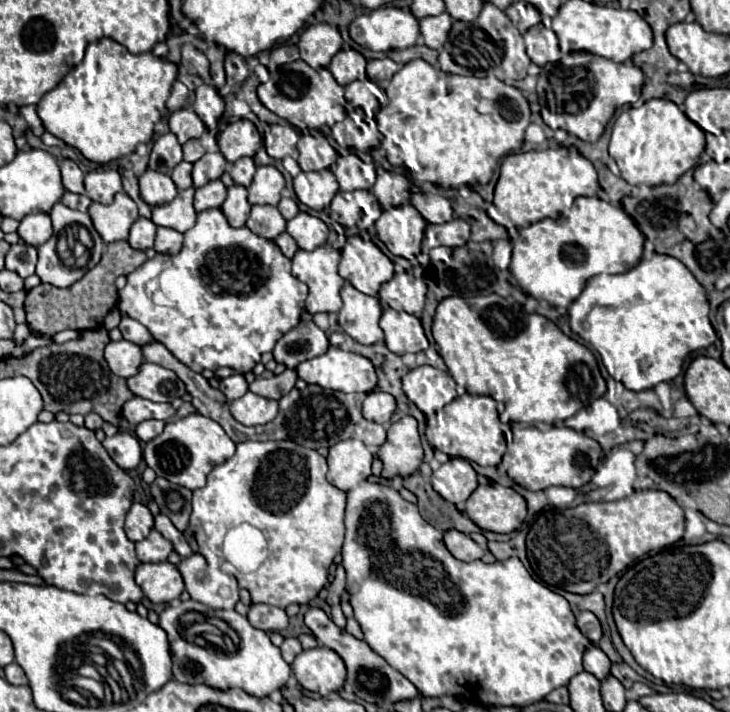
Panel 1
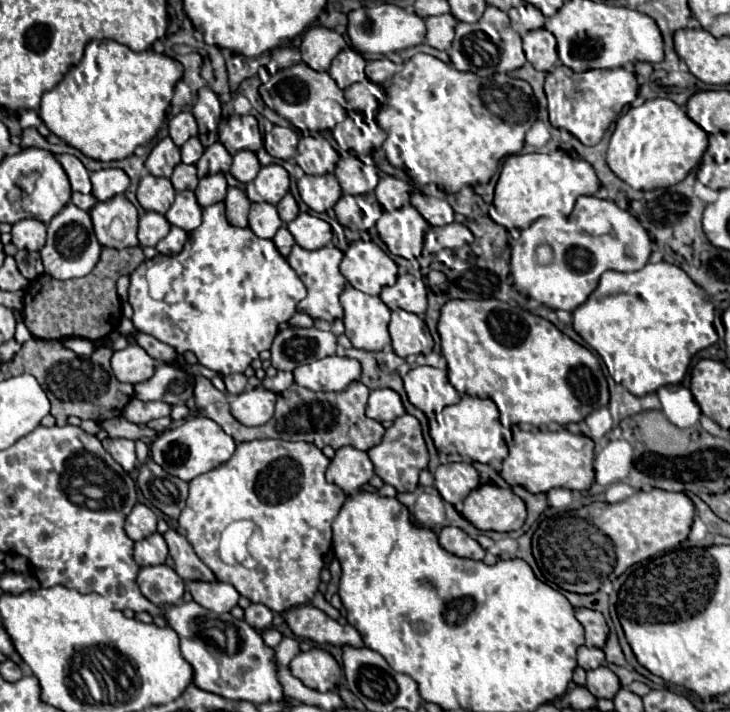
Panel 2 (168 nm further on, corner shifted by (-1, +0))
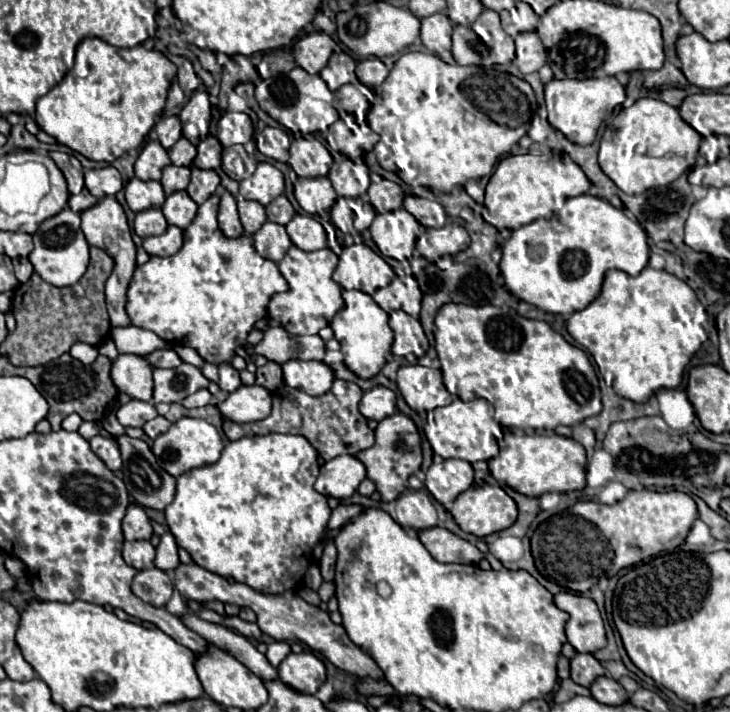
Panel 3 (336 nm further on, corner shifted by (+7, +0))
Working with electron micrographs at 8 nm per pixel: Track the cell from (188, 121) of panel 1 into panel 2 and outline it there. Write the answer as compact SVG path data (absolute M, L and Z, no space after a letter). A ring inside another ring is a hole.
M179 112L171 122L169 122L169 136L177 146L183 146L191 136L199 136L197 120L191 112Z

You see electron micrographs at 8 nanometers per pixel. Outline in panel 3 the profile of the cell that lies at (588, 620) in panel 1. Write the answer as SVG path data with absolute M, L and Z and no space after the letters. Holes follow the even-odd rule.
M559 592L553 596L553 602L559 610L569 614L565 636L577 652L593 654L607 646L603 620L597 604L591 598L579 596L575 592Z

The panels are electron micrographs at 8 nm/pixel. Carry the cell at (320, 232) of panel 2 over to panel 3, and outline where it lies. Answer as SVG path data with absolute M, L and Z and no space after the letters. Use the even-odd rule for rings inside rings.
M295 214L295 218L285 226L291 242L301 250L321 250L327 246L327 232L325 228L313 218L305 214Z

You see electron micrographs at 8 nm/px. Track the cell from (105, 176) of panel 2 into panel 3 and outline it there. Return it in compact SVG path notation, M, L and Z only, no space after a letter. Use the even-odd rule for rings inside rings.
M105 166L105 168L87 170L85 186L95 198L103 198L103 196L117 194L123 188L123 180L121 180L121 174L117 172L117 168Z

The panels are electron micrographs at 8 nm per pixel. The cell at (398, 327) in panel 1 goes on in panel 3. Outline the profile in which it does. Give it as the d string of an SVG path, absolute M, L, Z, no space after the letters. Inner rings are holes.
M395 310L389 314L389 324L395 332L395 342L393 342L393 354L397 356L423 356L425 354L425 332L419 324L417 318L405 314L403 310Z

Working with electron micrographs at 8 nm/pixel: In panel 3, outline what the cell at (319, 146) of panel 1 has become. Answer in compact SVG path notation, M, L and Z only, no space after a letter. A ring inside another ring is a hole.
M314 137L295 138L289 149L289 166L301 178L327 176L334 158L330 151Z

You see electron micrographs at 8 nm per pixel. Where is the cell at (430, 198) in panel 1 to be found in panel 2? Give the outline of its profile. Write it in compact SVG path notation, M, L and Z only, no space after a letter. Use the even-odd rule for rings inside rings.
M428 184L421 189L417 189L411 194L411 204L419 210L419 214L431 224L431 226L443 226L453 222L453 208L449 206L447 194L435 184Z

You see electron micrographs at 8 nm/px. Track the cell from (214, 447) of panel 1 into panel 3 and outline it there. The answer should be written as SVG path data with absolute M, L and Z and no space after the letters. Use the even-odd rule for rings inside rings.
M181 418L181 420L173 422L171 428L153 442L153 454L157 456L159 466L175 478L187 470L215 464L221 456L221 450L223 450L221 434L217 432L215 426L211 426L209 422L205 422L201 418Z

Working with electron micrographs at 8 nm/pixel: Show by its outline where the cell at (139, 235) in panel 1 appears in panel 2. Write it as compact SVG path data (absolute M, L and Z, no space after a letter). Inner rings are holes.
M145 212L139 218L139 244L141 246L157 246L157 242L167 236L171 224L165 220L163 214Z

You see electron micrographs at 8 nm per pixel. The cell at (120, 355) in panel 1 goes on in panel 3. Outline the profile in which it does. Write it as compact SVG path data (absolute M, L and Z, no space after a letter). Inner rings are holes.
M121 354L111 368L111 378L119 392L151 402L153 398L153 368L151 364L135 354Z

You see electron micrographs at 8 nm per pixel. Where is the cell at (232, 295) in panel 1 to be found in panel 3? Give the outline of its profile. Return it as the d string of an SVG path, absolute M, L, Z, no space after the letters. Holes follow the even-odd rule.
M213 194L199 206L195 220L185 230L183 248L169 258L151 256L147 264L137 266L127 292L127 314L133 326L151 330L169 344L191 346L205 362L211 362L215 366L219 366L221 362L231 362L231 358L235 356L235 348L247 344L245 338L253 330L253 324L267 316L267 302L271 294L289 290L277 264L261 258L255 252L251 238L241 236L237 240L231 240L221 234L217 224L217 210L219 196Z

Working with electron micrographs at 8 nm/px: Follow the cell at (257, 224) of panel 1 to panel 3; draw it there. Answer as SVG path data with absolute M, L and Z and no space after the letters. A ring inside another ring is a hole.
M237 196L237 210L245 232L249 234L257 232L267 222L265 208L259 202L251 202L251 200L245 200L243 196Z

